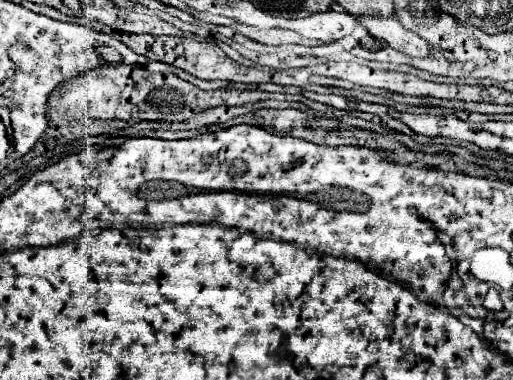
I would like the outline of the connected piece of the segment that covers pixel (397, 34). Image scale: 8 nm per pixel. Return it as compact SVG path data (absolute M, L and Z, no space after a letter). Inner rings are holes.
M356 16L358 24L362 24L370 36L388 42L392 48L408 54L408 56L426 56L428 42L416 36L410 30L404 30L396 16L380 18L380 16Z

